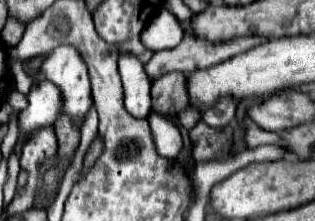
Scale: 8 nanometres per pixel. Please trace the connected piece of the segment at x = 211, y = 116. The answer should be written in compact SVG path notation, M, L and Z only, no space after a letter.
M222 98L214 108L206 110L202 114L202 120L212 126L212 128L224 128L228 126L232 120L234 120L234 114L236 114L236 102L232 98Z

